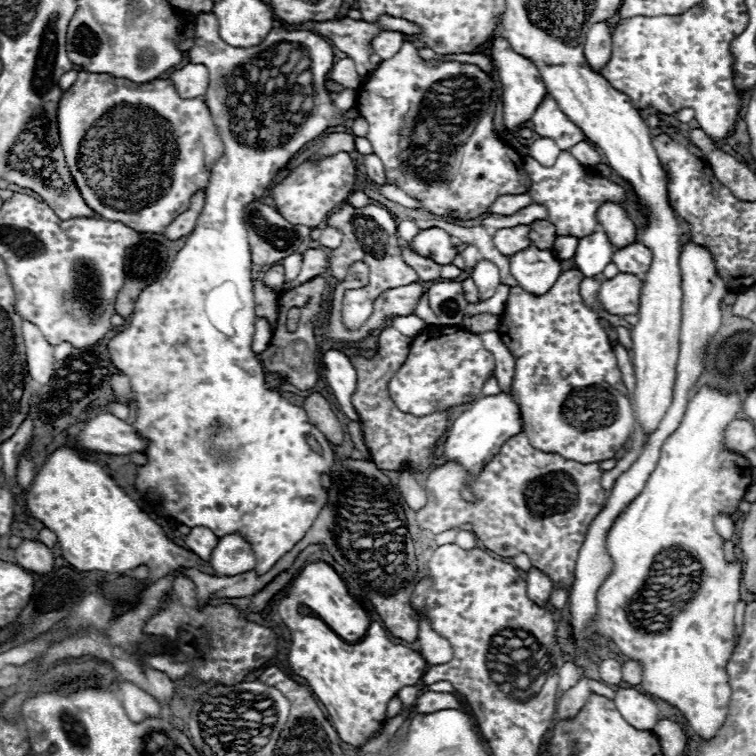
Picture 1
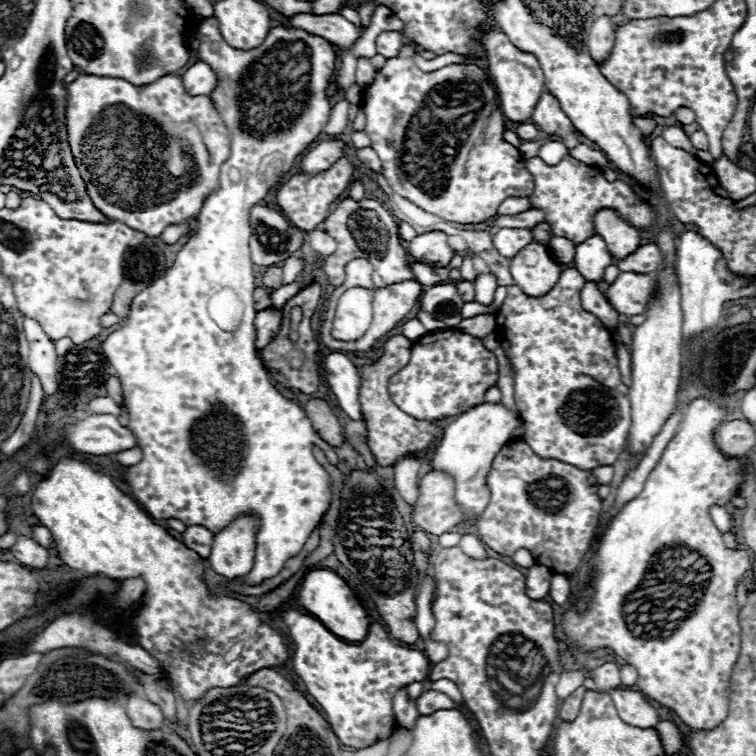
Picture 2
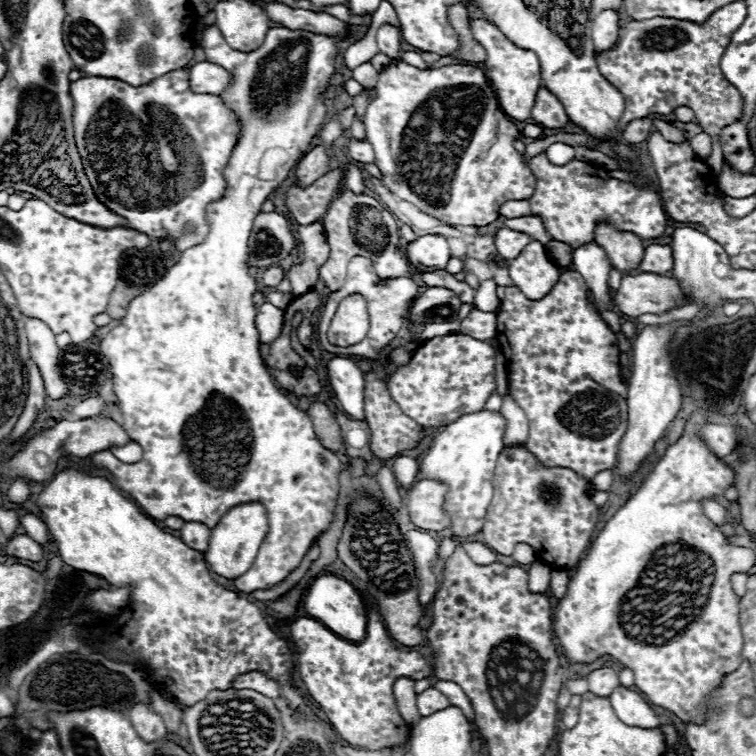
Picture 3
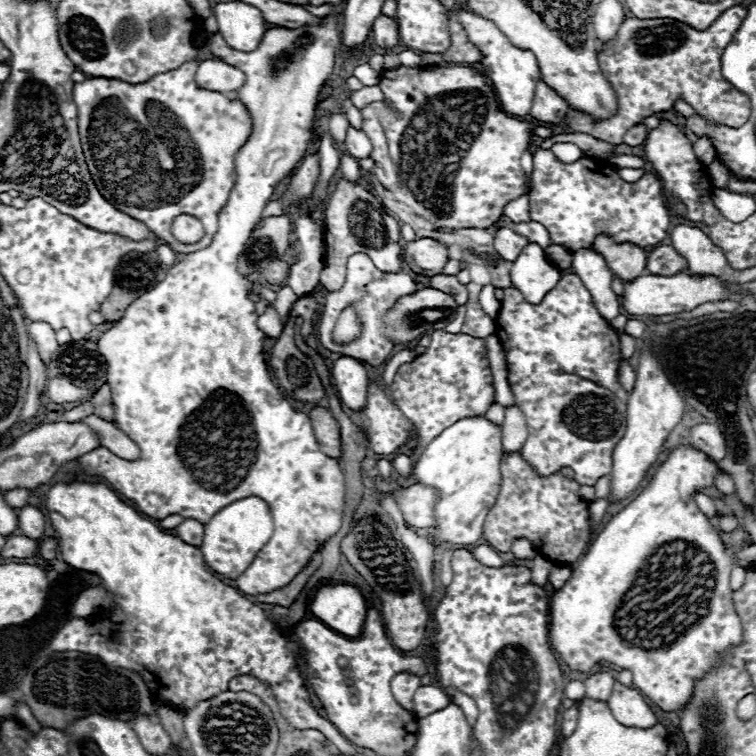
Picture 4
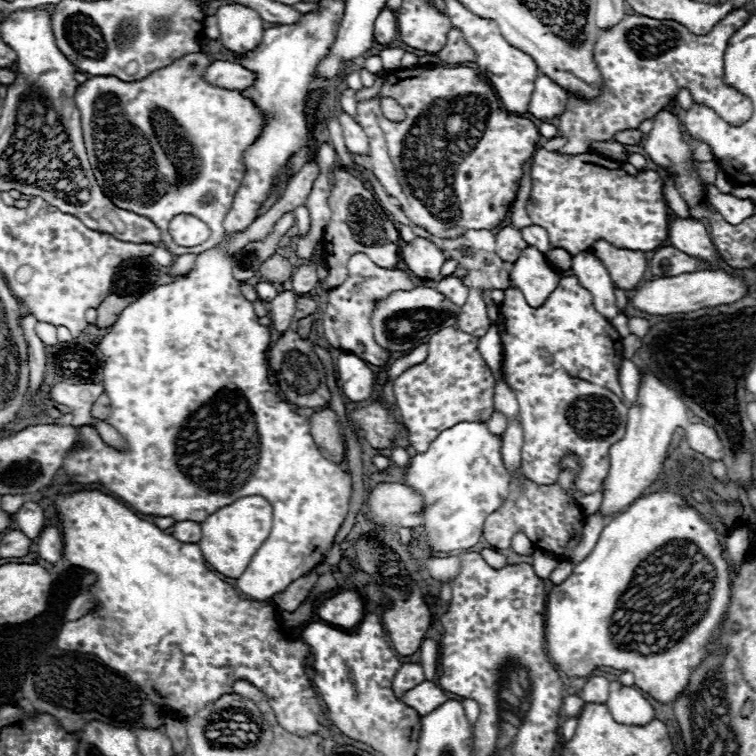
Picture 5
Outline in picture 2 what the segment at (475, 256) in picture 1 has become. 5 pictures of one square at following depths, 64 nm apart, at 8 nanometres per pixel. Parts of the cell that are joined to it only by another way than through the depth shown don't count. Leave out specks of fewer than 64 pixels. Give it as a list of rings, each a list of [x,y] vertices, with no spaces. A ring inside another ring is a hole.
[[[468,252],[468,254],[464,256],[464,264],[460,266],[460,272],[462,272],[462,280],[470,280],[470,282],[474,282],[474,278],[476,278],[476,270],[474,270],[472,258],[474,258],[474,252]]]

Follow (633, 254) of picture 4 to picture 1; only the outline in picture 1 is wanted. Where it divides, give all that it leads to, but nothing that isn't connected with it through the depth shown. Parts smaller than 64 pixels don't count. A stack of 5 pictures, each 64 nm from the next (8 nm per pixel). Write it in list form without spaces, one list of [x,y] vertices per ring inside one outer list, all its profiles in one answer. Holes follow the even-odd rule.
[[[614,202],[602,204],[602,208],[598,208],[596,218],[598,218],[598,224],[606,230],[608,240],[616,248],[636,242],[636,226],[620,204],[614,204]]]

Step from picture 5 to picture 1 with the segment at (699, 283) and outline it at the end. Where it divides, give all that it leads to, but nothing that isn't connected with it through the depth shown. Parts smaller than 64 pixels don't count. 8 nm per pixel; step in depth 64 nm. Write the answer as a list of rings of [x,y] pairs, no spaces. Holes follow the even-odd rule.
[[[620,272],[618,276],[604,280],[598,288],[598,302],[606,312],[616,316],[628,316],[638,312],[638,294],[642,280]]]

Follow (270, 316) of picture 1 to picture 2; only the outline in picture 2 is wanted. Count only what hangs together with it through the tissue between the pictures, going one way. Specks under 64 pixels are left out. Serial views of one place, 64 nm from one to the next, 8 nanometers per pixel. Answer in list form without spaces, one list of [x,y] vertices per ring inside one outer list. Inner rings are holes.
[[[258,286],[258,288],[254,290],[254,304],[256,304],[256,310],[258,310],[258,312],[260,312],[262,308],[274,308],[270,294],[268,294],[262,286]]]

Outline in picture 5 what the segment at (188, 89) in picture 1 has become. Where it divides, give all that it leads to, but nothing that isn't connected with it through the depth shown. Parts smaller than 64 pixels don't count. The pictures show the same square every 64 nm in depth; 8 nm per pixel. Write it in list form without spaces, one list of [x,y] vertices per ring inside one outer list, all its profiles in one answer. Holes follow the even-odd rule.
[[[216,60],[210,62],[204,80],[208,84],[214,84],[218,88],[230,88],[230,90],[244,90],[254,82],[254,74],[246,68],[242,68],[236,62],[226,62],[226,60]]]

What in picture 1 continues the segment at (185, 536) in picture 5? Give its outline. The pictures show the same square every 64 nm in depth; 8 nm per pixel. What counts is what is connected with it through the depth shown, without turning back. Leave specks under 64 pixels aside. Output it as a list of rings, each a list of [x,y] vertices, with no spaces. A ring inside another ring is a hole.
[[[204,526],[192,528],[190,534],[186,536],[186,548],[192,550],[198,558],[202,558],[206,562],[210,560],[212,550],[216,548],[216,544],[218,544],[218,536],[212,530],[204,528]]]

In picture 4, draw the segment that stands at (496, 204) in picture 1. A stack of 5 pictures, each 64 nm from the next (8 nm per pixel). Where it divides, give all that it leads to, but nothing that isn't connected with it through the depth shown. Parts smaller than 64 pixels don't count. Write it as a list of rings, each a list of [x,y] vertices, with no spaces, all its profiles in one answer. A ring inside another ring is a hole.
[[[524,194],[512,202],[506,204],[504,216],[508,216],[512,222],[528,222],[529,216],[529,194]]]

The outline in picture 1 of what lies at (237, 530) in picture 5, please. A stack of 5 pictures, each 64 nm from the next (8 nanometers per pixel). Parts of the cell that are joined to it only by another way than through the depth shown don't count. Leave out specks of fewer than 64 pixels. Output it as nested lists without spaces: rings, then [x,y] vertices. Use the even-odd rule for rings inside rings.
[[[228,534],[218,540],[210,564],[220,576],[236,576],[254,568],[254,550],[242,536]]]

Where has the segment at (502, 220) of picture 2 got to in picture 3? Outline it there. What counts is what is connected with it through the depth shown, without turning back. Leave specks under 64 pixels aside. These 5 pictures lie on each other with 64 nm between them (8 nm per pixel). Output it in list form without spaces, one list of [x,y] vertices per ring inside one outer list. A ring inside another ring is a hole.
[[[532,214],[530,216],[522,216],[522,218],[506,218],[504,220],[504,226],[506,228],[514,228],[518,232],[526,232],[526,234],[530,234],[534,240],[538,240],[542,244],[546,244],[550,240],[546,236],[546,230],[544,230],[542,220],[538,216],[532,216]]]

